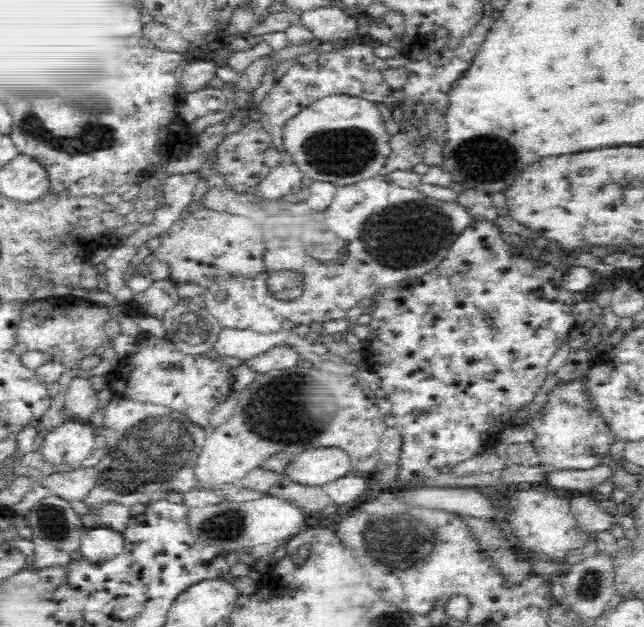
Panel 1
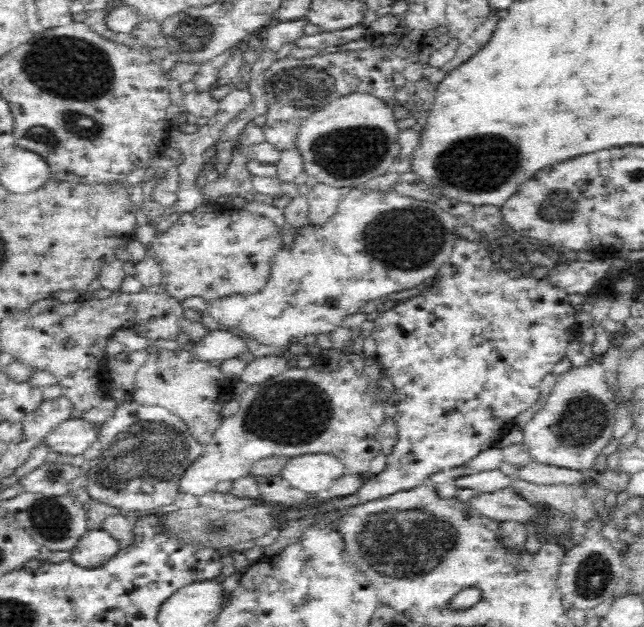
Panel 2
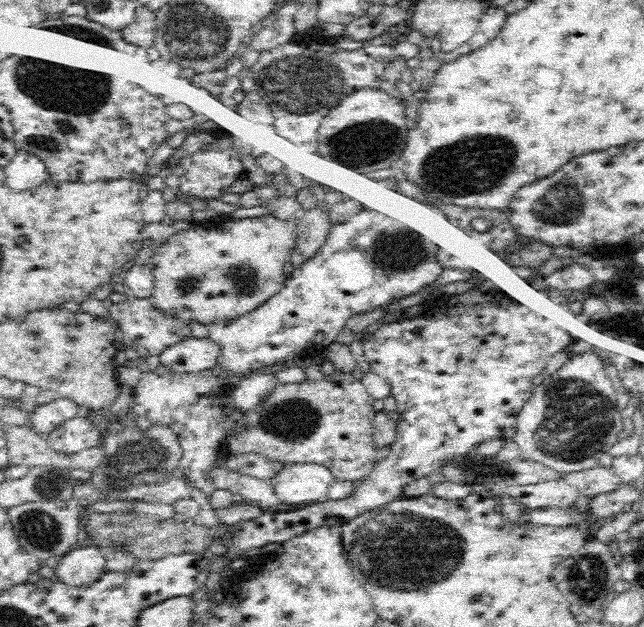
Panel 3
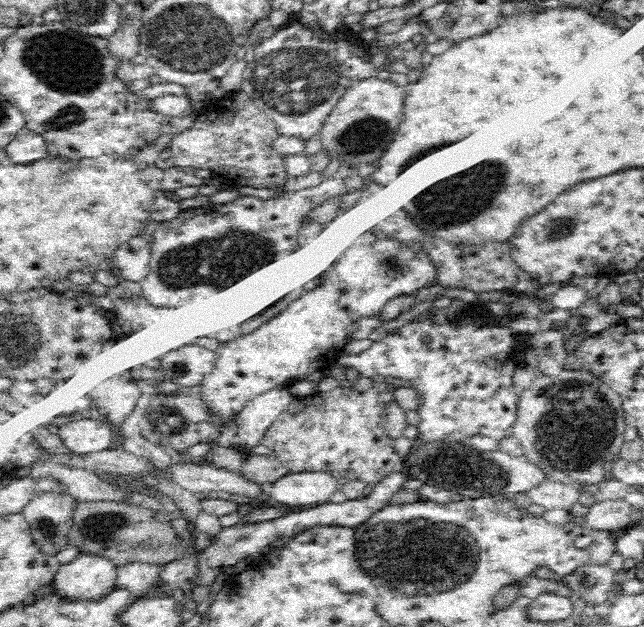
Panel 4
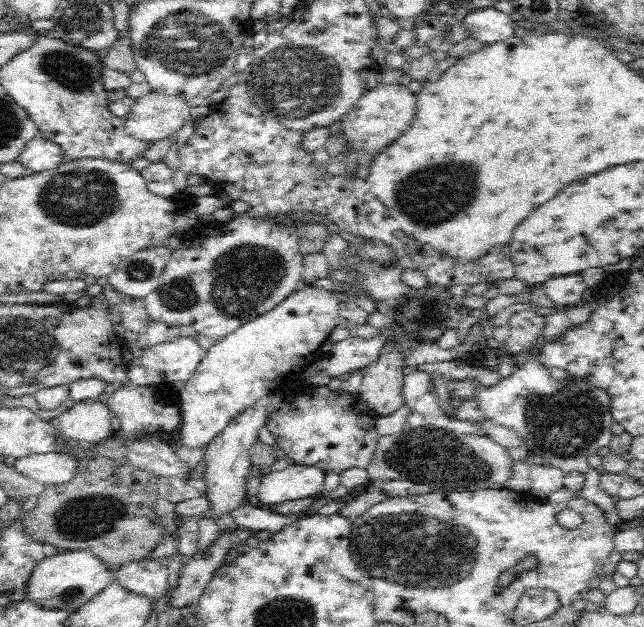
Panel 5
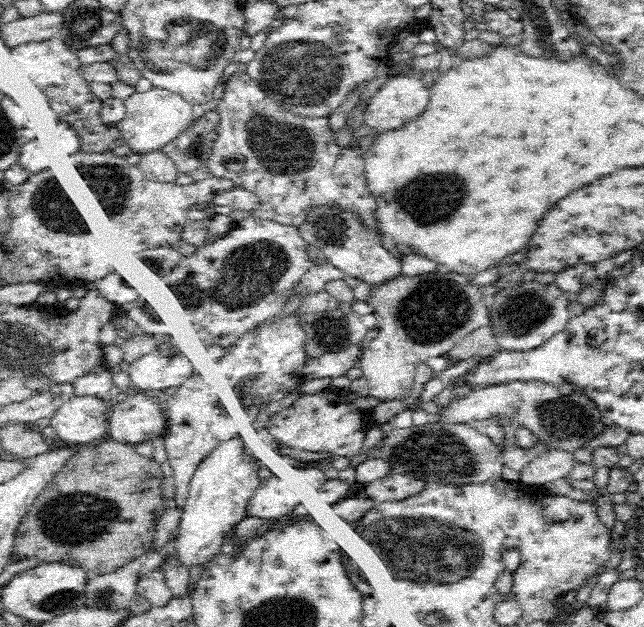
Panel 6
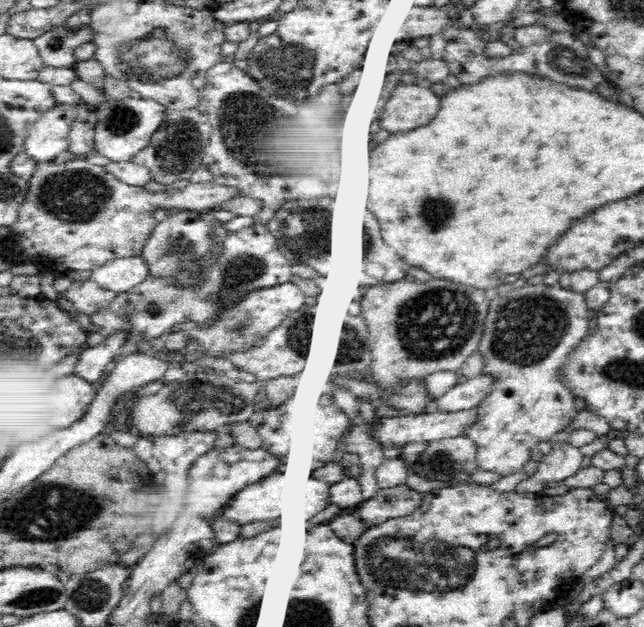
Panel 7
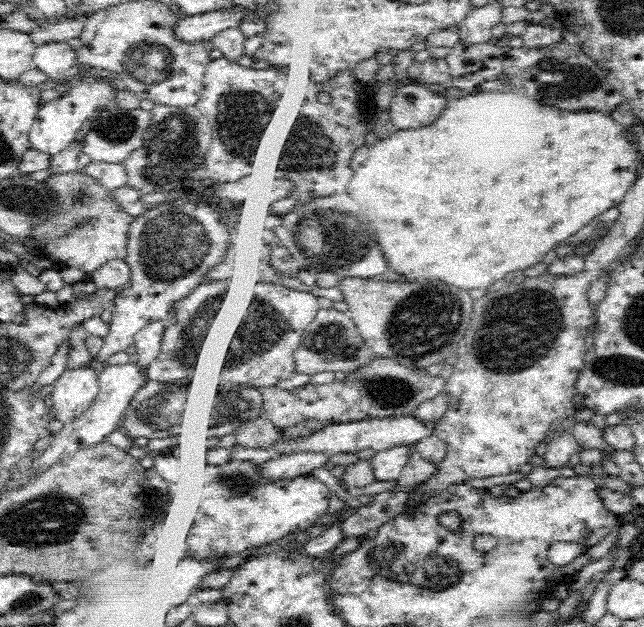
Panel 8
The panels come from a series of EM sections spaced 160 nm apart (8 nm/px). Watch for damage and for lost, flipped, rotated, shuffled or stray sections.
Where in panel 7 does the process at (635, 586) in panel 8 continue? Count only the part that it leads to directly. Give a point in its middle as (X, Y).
(624, 600)

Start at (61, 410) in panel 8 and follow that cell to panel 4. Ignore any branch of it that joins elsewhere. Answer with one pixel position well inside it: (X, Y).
(81, 436)

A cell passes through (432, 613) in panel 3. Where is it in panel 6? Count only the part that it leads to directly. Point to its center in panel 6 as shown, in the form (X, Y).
(442, 551)

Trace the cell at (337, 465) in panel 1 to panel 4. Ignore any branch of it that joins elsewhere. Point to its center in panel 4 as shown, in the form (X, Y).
(303, 489)

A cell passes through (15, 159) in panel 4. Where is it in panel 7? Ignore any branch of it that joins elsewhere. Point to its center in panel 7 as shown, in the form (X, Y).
(50, 137)

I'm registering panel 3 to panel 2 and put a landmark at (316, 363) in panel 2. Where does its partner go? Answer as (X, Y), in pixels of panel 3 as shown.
(312, 371)

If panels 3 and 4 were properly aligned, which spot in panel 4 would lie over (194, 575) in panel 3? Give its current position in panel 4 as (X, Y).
(202, 573)

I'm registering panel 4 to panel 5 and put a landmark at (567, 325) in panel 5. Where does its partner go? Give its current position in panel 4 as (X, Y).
(572, 334)

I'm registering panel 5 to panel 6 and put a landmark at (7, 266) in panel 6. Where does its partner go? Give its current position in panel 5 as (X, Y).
(13, 261)

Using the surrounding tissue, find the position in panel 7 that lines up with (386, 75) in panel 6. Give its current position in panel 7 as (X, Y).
(388, 84)

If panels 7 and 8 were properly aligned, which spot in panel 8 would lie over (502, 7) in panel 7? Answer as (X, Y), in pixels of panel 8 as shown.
(501, 6)

